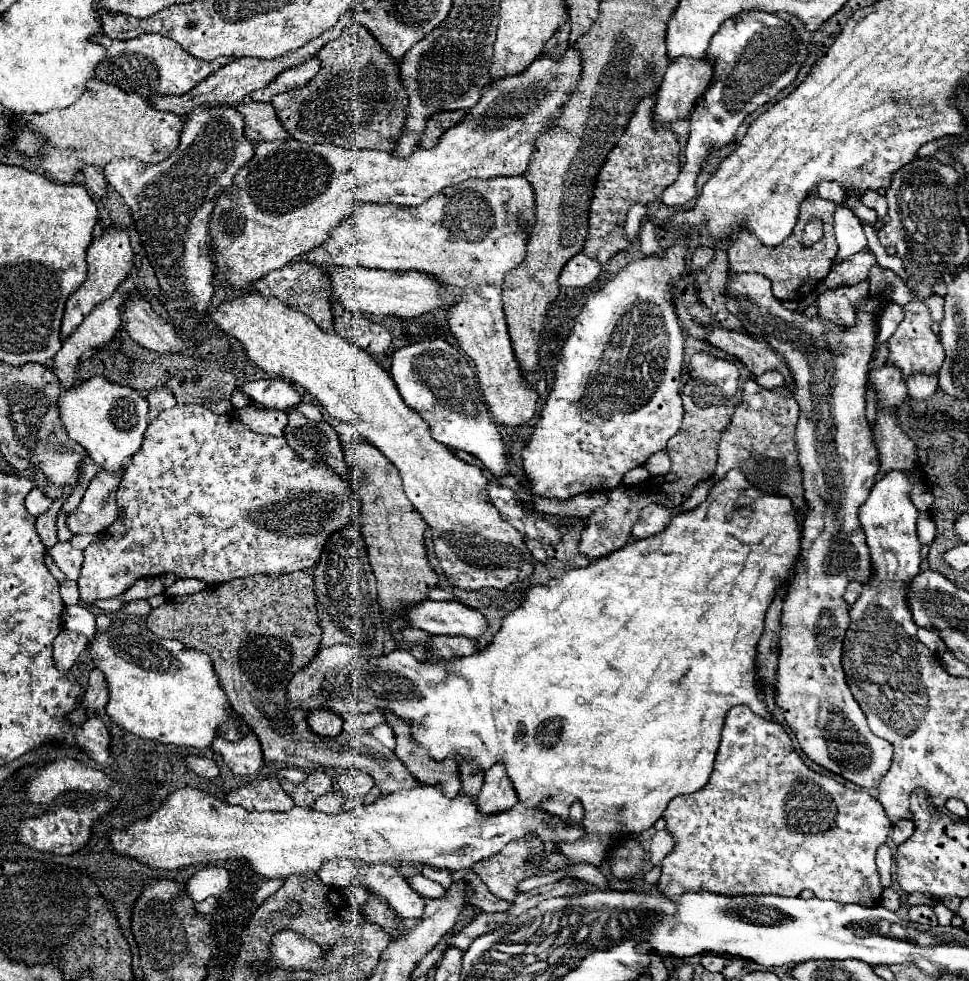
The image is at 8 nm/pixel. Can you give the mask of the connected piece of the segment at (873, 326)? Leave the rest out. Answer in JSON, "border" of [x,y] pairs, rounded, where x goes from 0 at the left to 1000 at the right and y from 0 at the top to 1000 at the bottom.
{"border":[[[754,278],[752,280],[752,288],[748,291],[748,313],[763,323],[763,327],[767,329],[767,333],[771,335],[771,339],[775,339],[777,344],[781,346],[787,346],[792,348],[802,360],[806,360],[812,370],[816,372],[816,378],[820,380],[820,407],[827,415],[827,423],[825,423],[825,431],[822,431],[822,437],[820,437],[820,452],[822,452],[822,462],[825,462],[825,476],[827,476],[827,486],[829,486],[829,507],[833,509],[833,523],[831,523],[831,529],[829,529],[829,554],[827,554],[827,572],[822,574],[822,582],[820,582],[820,588],[816,592],[816,598],[812,600],[812,607],[808,609],[808,629],[806,629],[806,655],[804,655],[804,682],[802,682],[802,696],[800,696],[800,717],[802,721],[806,723],[808,727],[808,733],[810,737],[814,739],[816,747],[820,749],[827,766],[837,774],[841,776],[843,780],[847,780],[849,784],[886,800],[886,802],[903,802],[907,800],[907,796],[913,792],[915,784],[920,782],[920,774],[922,774],[922,764],[920,764],[920,757],[913,755],[913,753],[907,753],[905,749],[899,747],[897,739],[895,739],[895,733],[893,729],[889,727],[884,715],[880,713],[876,700],[874,700],[874,694],[872,694],[872,686],[870,686],[870,680],[868,680],[868,657],[870,657],[870,649],[872,649],[872,643],[874,643],[874,637],[876,637],[876,619],[870,611],[870,602],[874,600],[874,596],[878,592],[884,592],[889,595],[893,595],[897,592],[897,568],[895,568],[895,554],[893,554],[893,547],[891,547],[891,539],[889,539],[889,533],[884,529],[884,521],[889,517],[889,513],[897,507],[899,503],[899,496],[901,496],[901,490],[903,490],[903,484],[907,482],[907,464],[909,464],[909,480],[915,482],[915,480],[922,480],[922,478],[930,478],[930,480],[942,480],[944,478],[944,470],[946,470],[946,462],[944,462],[944,456],[940,454],[940,450],[936,450],[936,443],[928,437],[928,433],[924,433],[924,425],[920,425],[920,421],[911,419],[911,417],[905,417],[905,431],[901,435],[901,441],[899,441],[899,435],[897,435],[897,429],[893,425],[893,399],[895,399],[895,384],[901,388],[903,397],[905,397],[905,405],[907,409],[913,409],[917,411],[917,417],[928,413],[928,409],[932,409],[932,403],[936,403],[936,394],[932,390],[932,384],[930,384],[930,378],[924,374],[924,372],[915,372],[911,376],[899,376],[897,380],[897,370],[899,370],[899,364],[901,364],[901,358],[903,358],[903,344],[905,344],[905,323],[907,323],[907,317],[917,311],[920,305],[911,299],[907,301],[897,301],[889,307],[882,309],[882,331],[880,333],[868,333],[868,331],[862,331],[853,325],[849,325],[847,321],[841,321],[841,323],[831,323],[827,317],[814,317],[808,313],[808,309],[796,299],[796,286],[783,278]]]}

